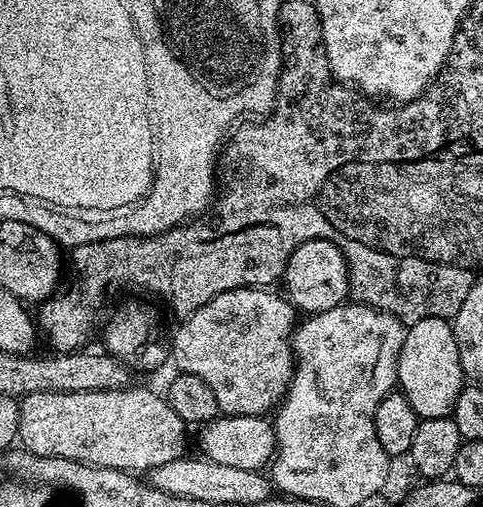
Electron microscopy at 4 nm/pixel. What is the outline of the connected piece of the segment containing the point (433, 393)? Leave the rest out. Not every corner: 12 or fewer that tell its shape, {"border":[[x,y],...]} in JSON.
{"border":[[410,323],[397,386],[420,420],[454,415],[465,375],[454,325]]}

